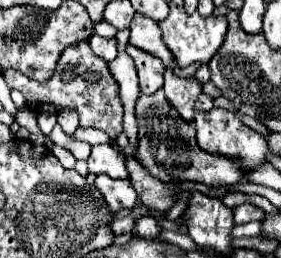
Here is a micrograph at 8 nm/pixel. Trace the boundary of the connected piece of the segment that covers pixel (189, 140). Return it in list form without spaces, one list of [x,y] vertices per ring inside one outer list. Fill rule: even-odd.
[[[157,91],[155,95],[139,95],[135,105],[135,115],[139,123],[139,151],[137,161],[159,181],[163,183],[203,183],[211,187],[219,185],[235,185],[239,183],[239,171],[231,167],[231,163],[225,163],[225,159],[219,159],[217,155],[207,155],[205,151],[199,151],[199,145],[195,141],[195,125],[193,121],[187,123],[179,119],[179,113],[167,103],[163,91]]]

